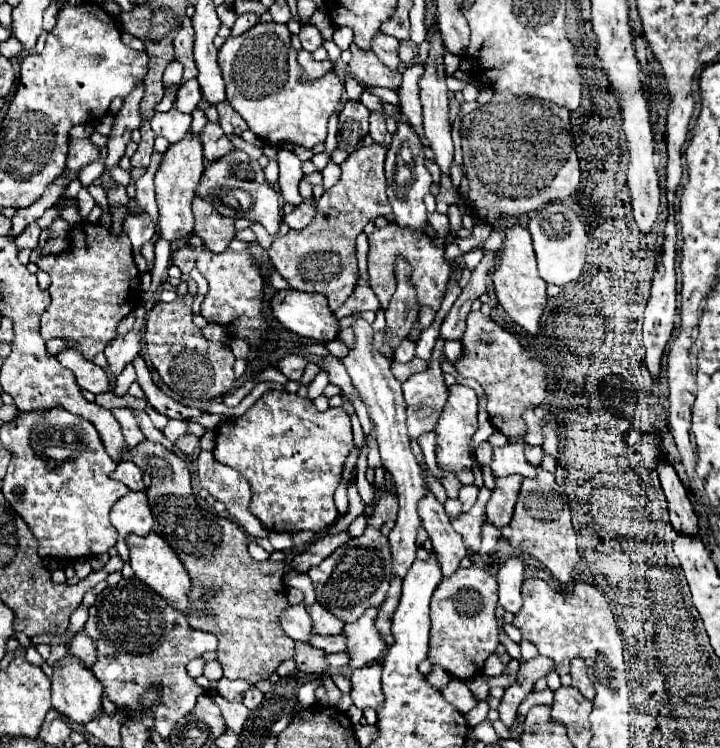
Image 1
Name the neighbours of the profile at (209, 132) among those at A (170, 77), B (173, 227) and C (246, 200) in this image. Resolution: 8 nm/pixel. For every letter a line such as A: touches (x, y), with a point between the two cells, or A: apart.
A: apart
B: touches (202, 149)
C: touches (227, 154)

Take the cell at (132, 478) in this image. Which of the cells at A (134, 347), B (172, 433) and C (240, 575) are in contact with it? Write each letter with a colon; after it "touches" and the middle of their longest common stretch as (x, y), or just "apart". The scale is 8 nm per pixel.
A: apart
B: apart
C: touches (135, 463)

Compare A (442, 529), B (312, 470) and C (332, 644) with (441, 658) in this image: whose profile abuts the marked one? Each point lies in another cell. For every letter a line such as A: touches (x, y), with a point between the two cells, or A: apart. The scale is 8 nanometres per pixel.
A: touches (451, 574)
B: apart
C: apart

